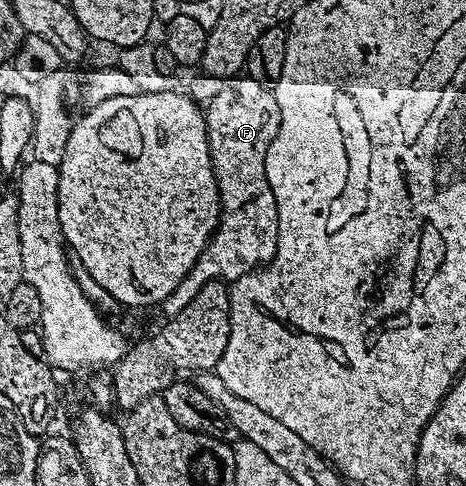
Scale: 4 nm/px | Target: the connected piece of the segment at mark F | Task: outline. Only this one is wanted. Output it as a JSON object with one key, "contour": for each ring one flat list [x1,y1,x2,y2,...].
{"contour":[[232,77,218,86,219,92,205,103,205,118,221,214,193,269,161,304,161,311,167,317,185,309,206,283,237,280,249,269,270,264,275,256,279,236,277,201,265,173,267,150,279,128,274,90,250,77]]}

